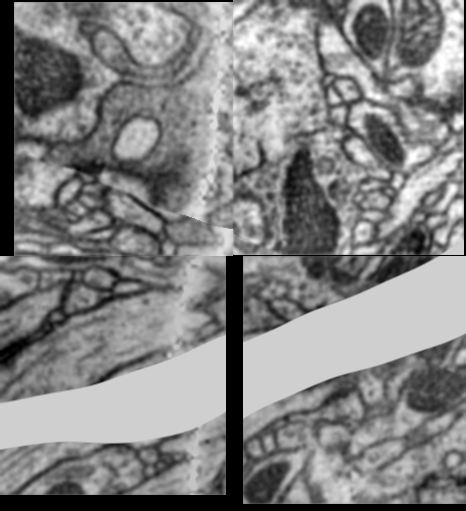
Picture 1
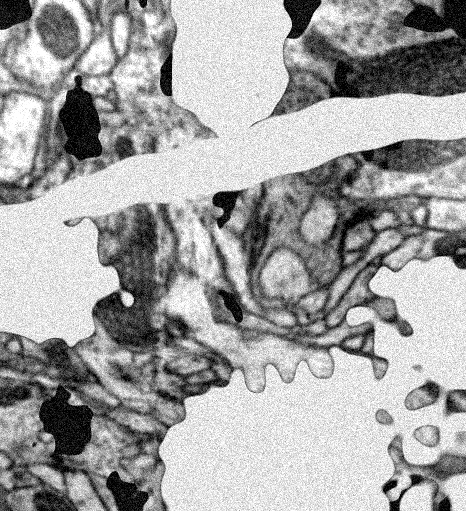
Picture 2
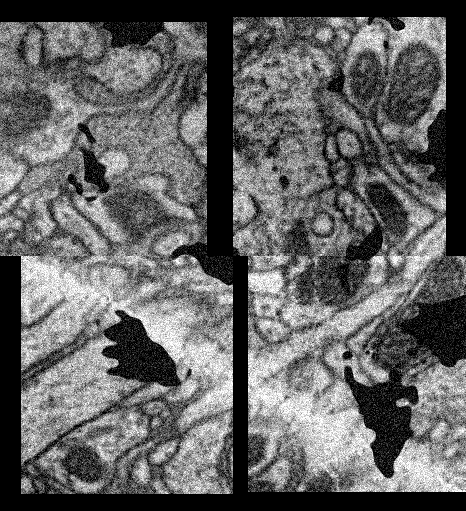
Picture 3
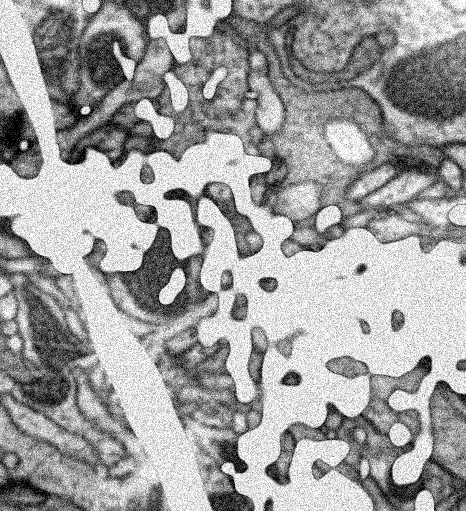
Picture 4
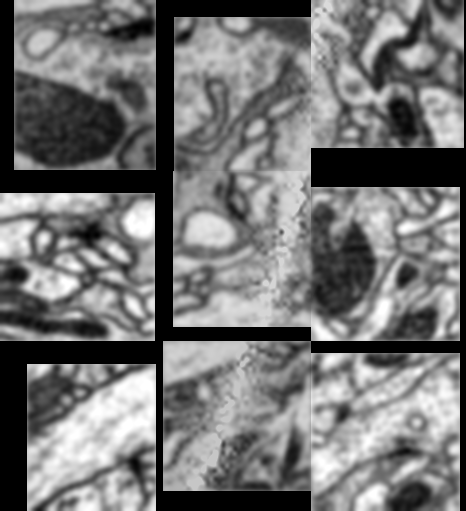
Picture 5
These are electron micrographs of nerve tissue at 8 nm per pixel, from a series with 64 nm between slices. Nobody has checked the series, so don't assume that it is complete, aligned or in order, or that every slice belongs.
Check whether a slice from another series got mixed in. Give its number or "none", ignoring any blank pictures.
none

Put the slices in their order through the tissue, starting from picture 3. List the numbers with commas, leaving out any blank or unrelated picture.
3, 1, 4, 5, 2

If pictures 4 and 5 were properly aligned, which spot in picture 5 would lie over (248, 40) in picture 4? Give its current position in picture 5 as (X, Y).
(267, 105)

